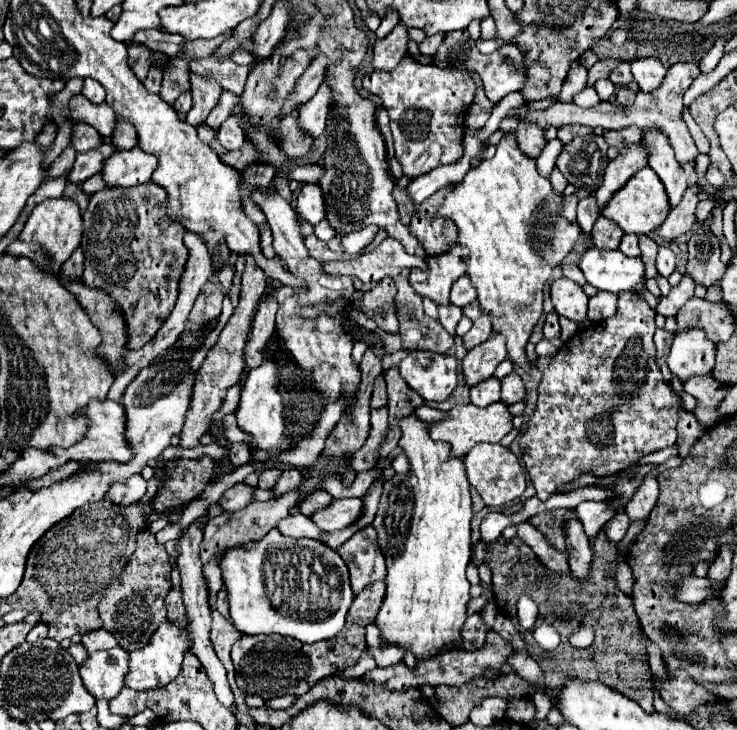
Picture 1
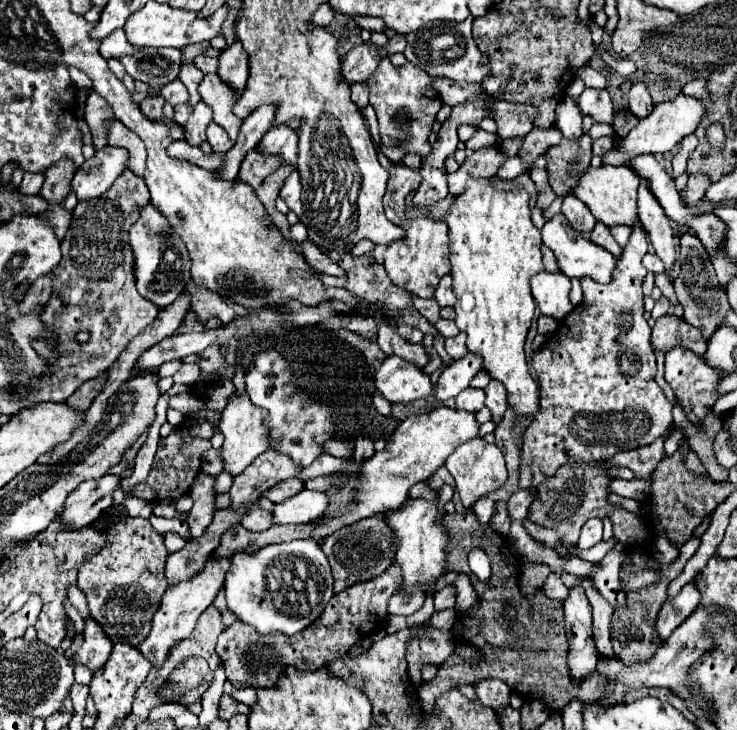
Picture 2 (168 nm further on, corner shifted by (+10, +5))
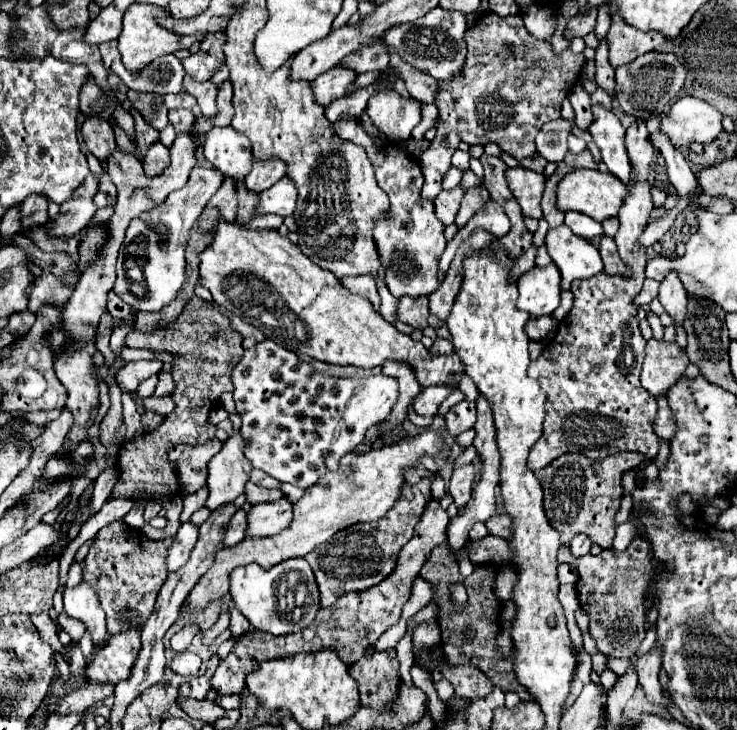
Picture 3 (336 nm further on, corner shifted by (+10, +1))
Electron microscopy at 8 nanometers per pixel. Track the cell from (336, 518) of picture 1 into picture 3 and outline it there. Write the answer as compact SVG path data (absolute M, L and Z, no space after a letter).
M278 499L274 503L258 503L248 511L246 537L270 537L280 533L292 521L292 503Z

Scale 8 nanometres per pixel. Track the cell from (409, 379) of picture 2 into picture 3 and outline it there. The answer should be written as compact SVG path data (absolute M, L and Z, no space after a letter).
M264 339L262 343L256 343L254 347L250 347L250 349L244 351L244 357L238 361L238 367L234 367L234 371L232 371L232 383L234 383L232 397L234 397L234 403L236 403L236 413L242 417L240 435L244 439L244 455L246 455L246 459L250 461L250 465L254 469L260 469L260 471L268 473L270 477L274 477L274 479L278 479L282 483L292 483L292 485L296 485L300 489L312 487L326 471L338 469L338 463L340 463L342 455L354 451L364 441L366 431L372 425L384 421L390 415L390 411L392 411L392 407L394 407L394 403L398 399L398 381L392 379L392 377L384 377L382 373L372 375L372 377L330 377L330 375L324 375L324 373L314 371L310 363L304 363L296 353L292 353L292 351L276 345L270 339Z

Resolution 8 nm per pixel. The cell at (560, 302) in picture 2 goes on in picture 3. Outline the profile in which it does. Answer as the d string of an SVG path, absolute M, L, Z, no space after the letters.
M554 263L532 267L518 277L516 287L520 293L518 307L534 317L550 315L560 303L560 271Z

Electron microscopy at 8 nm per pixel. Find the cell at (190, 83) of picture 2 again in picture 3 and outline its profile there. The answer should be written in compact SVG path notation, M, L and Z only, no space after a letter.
M222 31L206 35L200 43L200 51L182 61L186 73L196 81L212 79L212 75L224 63L224 51L222 51L224 43L226 43L226 35Z

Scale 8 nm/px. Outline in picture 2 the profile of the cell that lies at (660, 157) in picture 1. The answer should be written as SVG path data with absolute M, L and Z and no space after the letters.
M640 179L640 189L638 189L638 215L642 227L648 231L650 241L656 249L656 255L664 261L666 271L676 261L676 251L674 251L674 231L670 227L668 215L662 211L662 205L654 195L650 195L650 187L646 185L646 179Z

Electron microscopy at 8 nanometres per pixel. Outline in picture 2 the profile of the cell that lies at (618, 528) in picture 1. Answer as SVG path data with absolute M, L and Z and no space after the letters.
M588 519L586 525L582 527L582 533L580 533L580 539L578 539L578 547L580 549L590 549L594 547L596 543L602 541L602 521L600 519Z

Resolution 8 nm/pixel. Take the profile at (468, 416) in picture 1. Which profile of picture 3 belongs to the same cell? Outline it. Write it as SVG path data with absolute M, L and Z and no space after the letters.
M424 429L418 437L402 439L394 445L386 445L382 449L372 449L364 455L348 453L342 457L338 471L328 471L316 485L304 491L304 497L294 503L294 519L290 527L272 537L254 537L244 539L236 547L222 549L216 555L214 565L208 573L196 583L188 597L188 609L198 611L204 609L208 601L224 597L230 591L230 573L240 565L258 563L264 569L270 569L286 559L304 557L318 545L326 543L334 533L362 521L376 521L396 503L400 495L400 485L404 483L402 469L406 465L414 465L422 455L436 457L436 453L444 447L444 437L434 433L432 429Z

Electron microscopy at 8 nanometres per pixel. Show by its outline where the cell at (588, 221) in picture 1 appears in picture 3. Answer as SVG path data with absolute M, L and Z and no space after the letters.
M570 211L566 213L566 221L564 221L578 237L582 239L592 239L592 237L598 237L602 235L602 225L594 219L590 219L588 215L582 215L582 213L576 213L576 211Z

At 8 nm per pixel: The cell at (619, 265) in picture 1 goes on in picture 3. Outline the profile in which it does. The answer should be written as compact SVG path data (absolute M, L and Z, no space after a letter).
M566 225L548 231L546 247L554 265L560 269L562 291L570 289L574 279L588 279L604 269L598 249L574 235Z

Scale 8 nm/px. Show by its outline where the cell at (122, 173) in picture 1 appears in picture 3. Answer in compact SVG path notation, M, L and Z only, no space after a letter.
M88 175L86 181L76 189L74 197L60 205L60 213L56 219L50 219L46 223L46 233L50 237L72 237L78 235L80 229L92 219L96 213L94 195L98 193L98 177Z

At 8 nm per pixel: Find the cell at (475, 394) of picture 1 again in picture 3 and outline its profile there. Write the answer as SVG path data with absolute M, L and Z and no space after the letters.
M462 401L458 405L454 405L448 413L446 413L446 431L452 437L458 437L460 433L464 433L466 429L472 429L476 423L476 405Z

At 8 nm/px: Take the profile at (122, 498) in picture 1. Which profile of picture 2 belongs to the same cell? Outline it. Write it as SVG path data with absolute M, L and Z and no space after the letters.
M102 475L100 479L86 481L74 489L66 499L66 509L60 513L72 529L82 529L100 517L114 503L114 491L120 487L122 477Z

